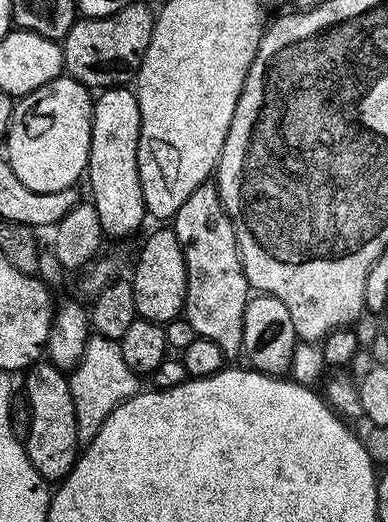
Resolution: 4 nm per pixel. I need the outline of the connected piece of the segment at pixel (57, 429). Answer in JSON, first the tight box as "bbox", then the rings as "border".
{"bbox":[23,359,81,483],"border":[[[48,359],[30,365],[24,370],[23,377],[25,397],[29,400],[29,434],[23,437],[25,453],[31,459],[31,467],[39,471],[45,482],[60,483],[75,467],[81,445],[69,377]]]}

